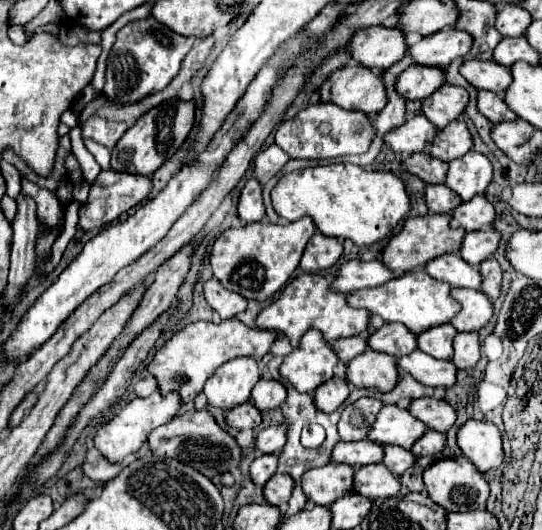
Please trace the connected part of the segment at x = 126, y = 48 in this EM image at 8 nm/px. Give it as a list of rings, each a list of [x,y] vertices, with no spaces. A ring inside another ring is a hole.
[[[155,17],[127,23],[123,29],[119,29],[117,41],[111,47],[103,93],[109,99],[139,101],[147,97],[151,91],[165,89],[181,69],[181,61],[189,53],[193,41],[195,41],[193,37],[181,37],[173,33],[171,29],[161,25]]]

